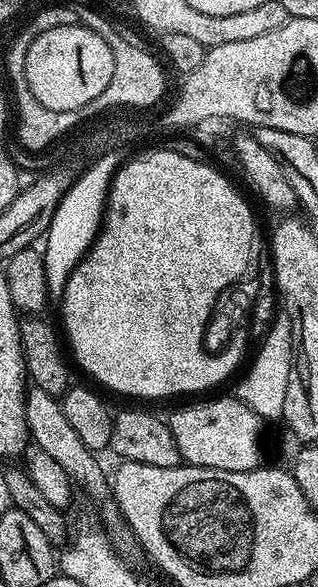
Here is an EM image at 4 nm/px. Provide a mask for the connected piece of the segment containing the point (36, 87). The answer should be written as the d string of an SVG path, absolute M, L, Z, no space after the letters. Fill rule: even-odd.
M83 24L73 26L54 27L37 35L28 48L27 57L22 58L23 76L28 81L33 95L37 97L47 108L53 111L69 111L70 109L82 109L83 105L97 99L105 87L109 87L109 79L113 76L114 57L107 41Z

